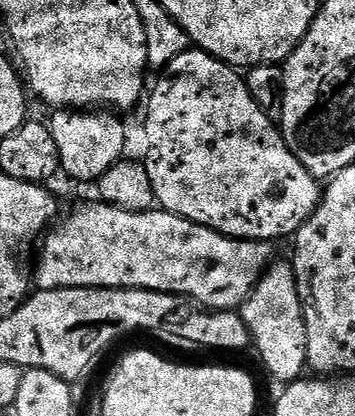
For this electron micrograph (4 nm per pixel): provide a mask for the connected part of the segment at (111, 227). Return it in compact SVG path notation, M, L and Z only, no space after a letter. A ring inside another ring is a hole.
M93 200L89 206L80 206L73 214L66 214L43 235L44 251L40 254L36 274L34 270L34 282L39 289L73 290L89 286L92 290L153 290L190 298L209 311L239 311L252 295L257 280L274 261L272 242L227 238L216 230L186 220L163 208L126 212L117 206Z

